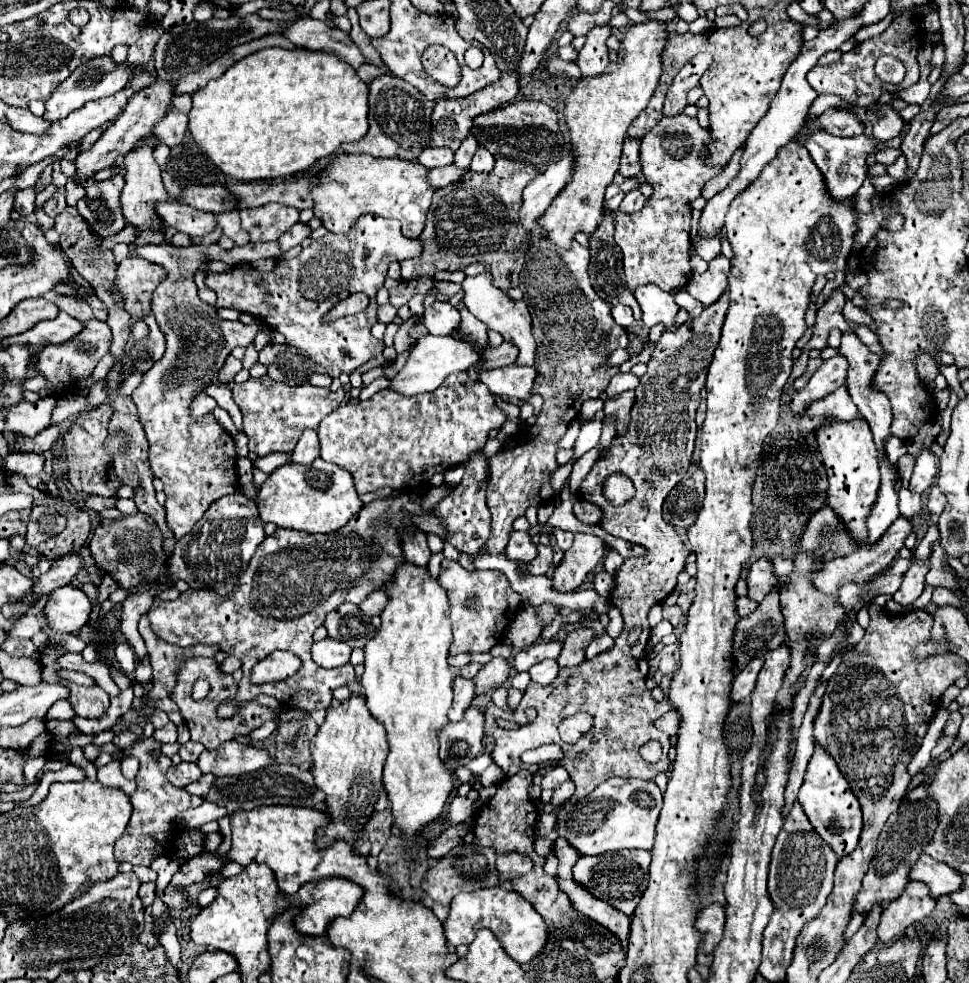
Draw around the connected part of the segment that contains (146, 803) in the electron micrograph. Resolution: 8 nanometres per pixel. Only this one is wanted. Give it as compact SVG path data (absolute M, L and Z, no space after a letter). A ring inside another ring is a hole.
M143 736L143 740L139 744L127 748L127 752L131 756L137 756L137 760L141 762L141 768L135 778L137 790L129 796L131 806L133 806L131 820L127 824L125 834L115 844L115 860L117 862L129 862L133 866L139 866L139 864L149 866L155 856L173 854L171 840L177 840L177 836L181 832L181 824L179 824L177 816L183 810L189 810L189 808L199 806L203 802L201 796L193 796L181 788L175 788L173 784L169 784L165 780L165 772L171 766L171 758L157 758L157 760L151 758L151 750L159 748L159 746L161 746L159 742L153 742L151 738Z

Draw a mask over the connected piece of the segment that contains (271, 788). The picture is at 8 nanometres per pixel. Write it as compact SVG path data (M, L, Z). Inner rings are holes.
M271 764L267 768L255 770L251 774L239 774L239 776L223 776L217 778L207 800L217 802L219 806L225 806L229 812L233 810L253 810L263 804L289 804L289 806L303 806L303 808L317 808L325 810L325 798L321 790L313 784L311 772L303 772L293 764Z

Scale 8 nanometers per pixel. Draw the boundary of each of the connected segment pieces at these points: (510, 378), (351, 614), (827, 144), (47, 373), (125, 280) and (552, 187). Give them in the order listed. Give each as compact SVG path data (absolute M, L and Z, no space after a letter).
M503 366L495 370L487 370L479 374L479 380L495 394L495 396L509 396L515 400L529 400L531 388L535 382L535 368L527 366Z
M351 602L329 612L323 626L333 640L347 642L351 648L363 648L377 632L377 628L371 624L371 618Z
M807 130L805 146L807 146L813 162L817 164L817 168L821 168L821 174L827 182L829 194L833 194L833 198L849 198L861 188L865 174L867 174L865 158L869 156L869 152L877 150L879 140L875 136L865 136L865 134L861 134L857 138L835 138L823 130L821 132L819 130Z
M89 318L89 320L85 320L85 330L79 332L69 342L57 344L57 346L45 346L37 354L37 360L35 360L35 368L47 378L47 386L39 394L47 396L49 388L59 382L73 382L73 380L87 378L93 372L93 368L97 366L97 362L109 352L111 340L113 340L113 336L111 336L111 328L107 326L107 322L101 322L97 318Z
M125 258L117 268L117 288L125 294L125 310L135 320L145 320L151 314L151 296L165 278L159 264L143 258Z
M565 156L559 162L551 164L547 172L539 174L529 182L523 190L523 206L521 206L521 226L533 232L541 228L539 218L549 208L549 204L559 196L559 192L571 182L573 178L573 164L575 156Z

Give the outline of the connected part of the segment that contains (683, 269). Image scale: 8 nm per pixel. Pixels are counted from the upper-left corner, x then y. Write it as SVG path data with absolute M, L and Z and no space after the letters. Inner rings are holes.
M687 114L663 118L645 138L641 138L639 154L643 176L653 186L653 196L637 214L617 212L615 226L615 242L623 252L629 292L635 292L649 282L667 292L687 286L691 276L691 202L699 198L705 184L725 168L707 164L709 140L709 128L699 126L697 118Z

